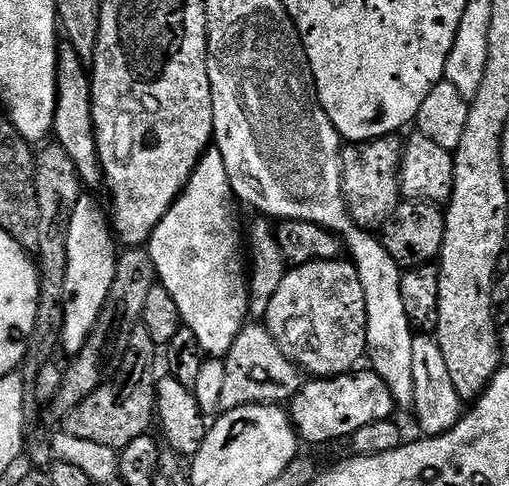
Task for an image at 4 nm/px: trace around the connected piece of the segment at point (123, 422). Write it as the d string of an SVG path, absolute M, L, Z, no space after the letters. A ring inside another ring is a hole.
M139 358L135 362L136 370L132 372L127 387L123 390L123 398L103 398L96 396L85 400L68 418L64 418L61 426L69 436L77 436L80 440L93 440L93 444L105 444L115 451L124 450L137 436L148 433L157 418L155 409L156 379L147 378L147 369L151 362L147 358Z

